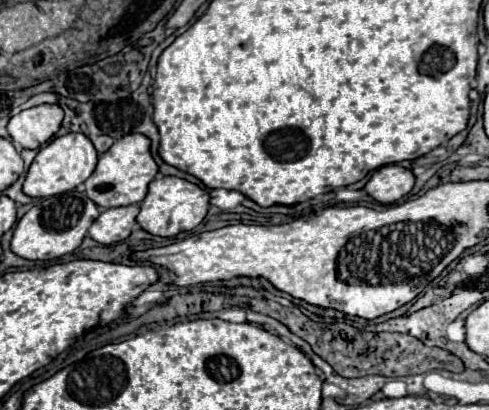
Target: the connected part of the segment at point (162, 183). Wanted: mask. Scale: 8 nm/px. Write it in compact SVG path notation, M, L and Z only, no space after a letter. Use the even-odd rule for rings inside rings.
M157 177L149 183L149 191L141 201L137 223L153 235L175 237L177 233L195 229L205 219L207 209L209 209L209 193L199 185L179 177Z

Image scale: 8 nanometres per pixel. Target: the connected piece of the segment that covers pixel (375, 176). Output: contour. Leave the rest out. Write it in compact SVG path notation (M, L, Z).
M385 165L371 173L367 185L363 187L379 203L395 203L413 189L415 177L409 169L399 165Z

